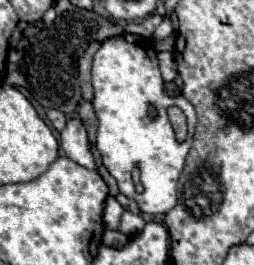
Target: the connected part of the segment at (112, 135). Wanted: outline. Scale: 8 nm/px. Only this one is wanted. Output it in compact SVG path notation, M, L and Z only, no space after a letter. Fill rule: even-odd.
M121 34L121 36L113 36L109 40L105 40L101 44L101 48L97 50L95 58L93 58L93 88L95 88L95 98L93 98L93 108L99 120L99 128L97 128L97 150L103 158L103 166L109 170L109 174L117 180L119 190L123 196L137 200L139 210L145 214L167 214L175 204L177 204L177 180L183 172L185 166L185 158L189 154L189 148L193 144L193 130L197 124L195 118L195 110L191 106L191 102L183 96L171 98L165 94L163 88L163 78L157 66L157 52L151 44L151 40L139 38L139 36L131 36L131 34ZM177 104L185 116L187 116L187 126L189 126L189 134L185 142L177 142L175 140L175 132L173 126L167 118L167 108ZM133 168L141 170L141 182L143 182L143 194L135 194L133 188L133 180L131 180L131 172Z

